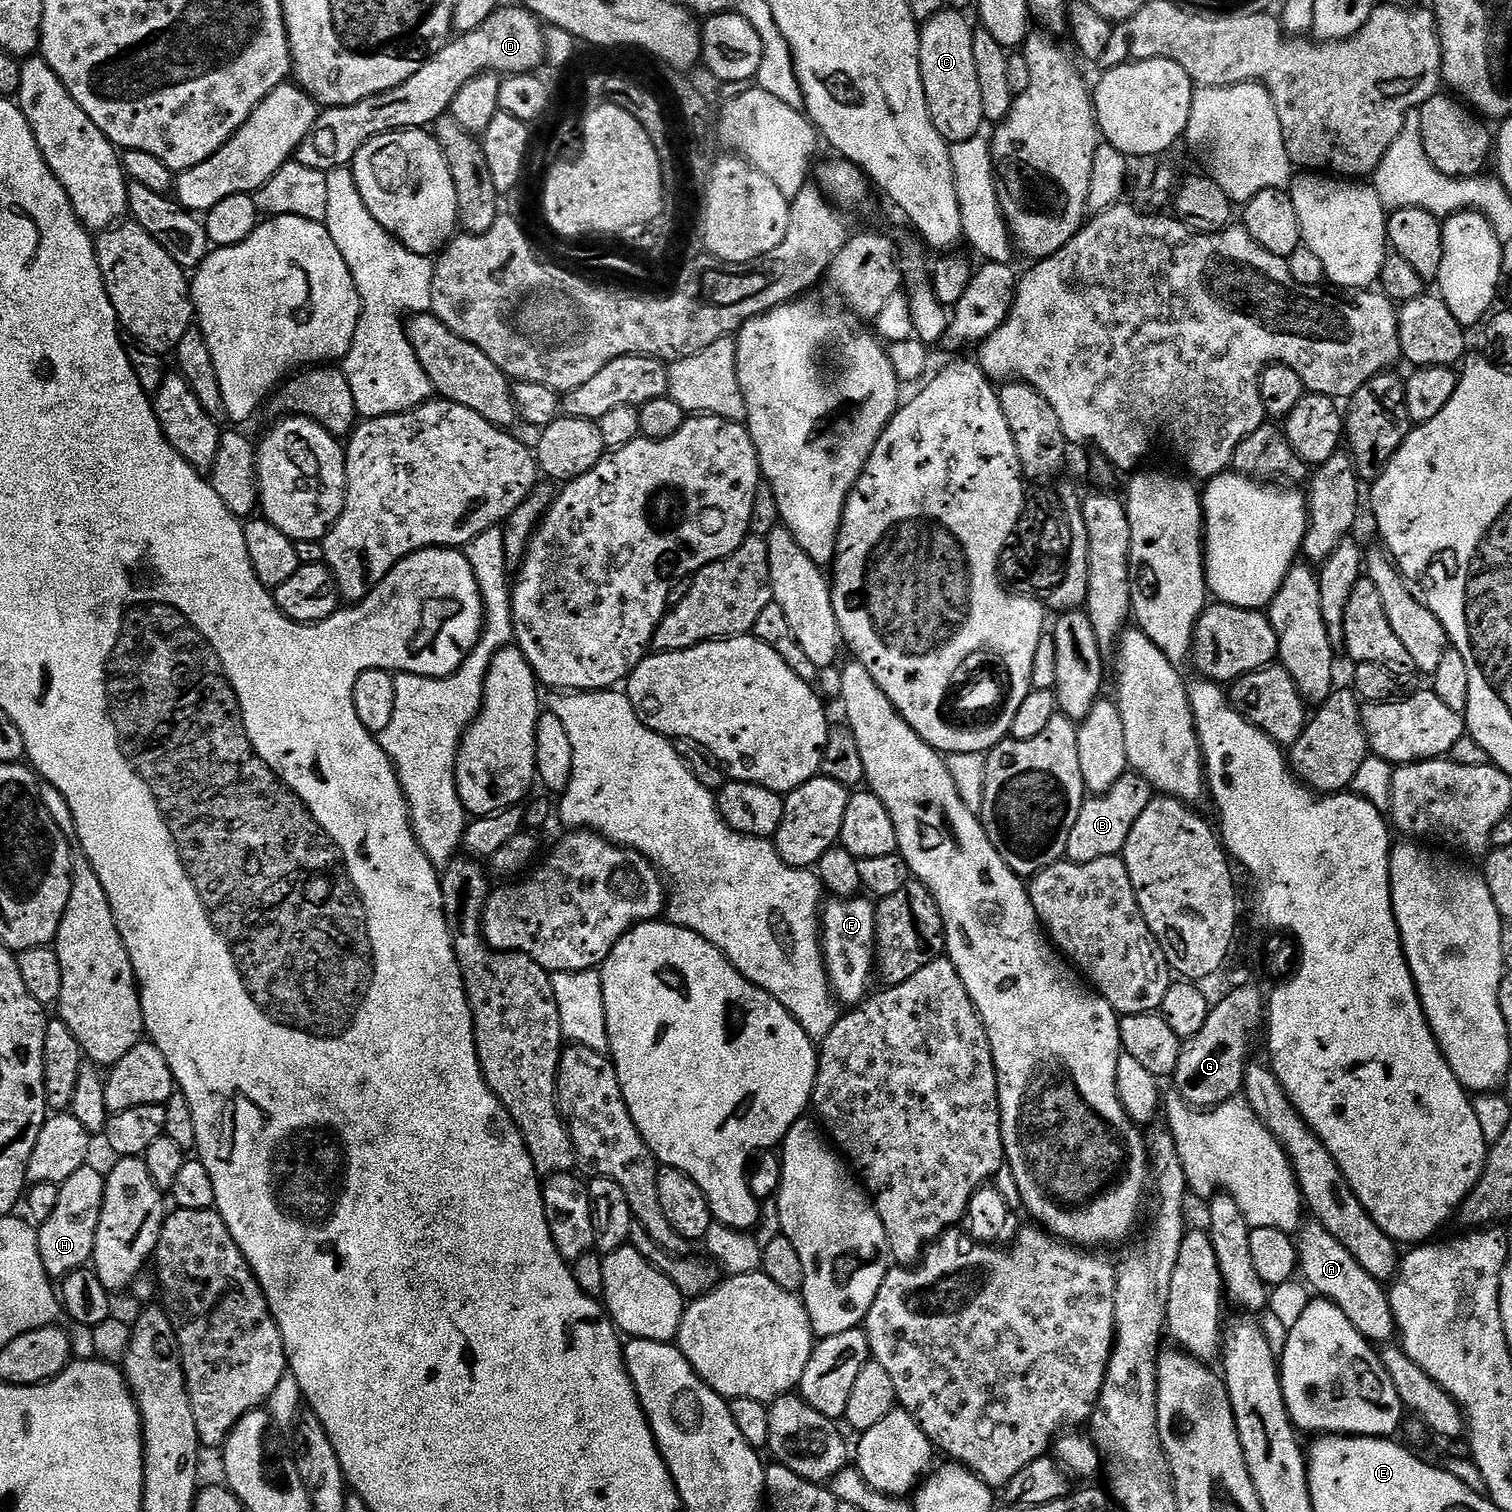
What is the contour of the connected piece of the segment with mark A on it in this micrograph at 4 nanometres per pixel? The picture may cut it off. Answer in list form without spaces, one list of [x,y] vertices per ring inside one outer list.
[[[1315,1222],[1305,1223],[1299,1229],[1296,1250],[1298,1272],[1303,1283],[1317,1297],[1334,1301],[1342,1314],[1354,1322],[1354,1330],[1365,1336],[1369,1344],[1388,1346],[1397,1339],[1396,1323],[1385,1285],[1366,1274],[1366,1270],[1354,1262],[1354,1254],[1350,1254],[1350,1250],[1346,1250],[1346,1246],[1330,1234],[1330,1230]]]

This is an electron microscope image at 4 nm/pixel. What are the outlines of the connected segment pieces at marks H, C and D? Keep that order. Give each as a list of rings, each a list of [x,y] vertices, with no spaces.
[[[85,1166],[66,1178],[66,1182],[60,1185],[58,1206],[54,1206],[54,1214],[45,1224],[39,1225],[36,1234],[38,1250],[42,1254],[42,1266],[46,1266],[46,1274],[50,1277],[68,1276],[85,1267],[92,1259],[96,1227],[102,1214],[105,1178],[103,1171],[99,1172],[92,1167]]]
[[[945,10],[934,14],[934,18],[923,21],[920,28],[920,73],[922,74],[922,90],[926,90],[926,106],[930,110],[930,118],[934,122],[934,130],[938,130],[938,134],[942,134],[942,138],[948,141],[949,145],[957,144],[958,142],[966,142],[970,138],[981,135],[982,129],[985,127],[986,121],[982,114],[982,90],[978,86],[978,69],[974,66],[974,31],[973,25],[968,25],[968,20],[963,11],[960,10]]]
[[[523,6],[497,8],[490,18],[486,18],[486,22],[482,22],[482,26],[478,26],[478,30],[470,30],[449,39],[420,67],[418,74],[410,74],[406,82],[382,94],[362,98],[362,102],[354,102],[350,106],[324,108],[317,115],[314,126],[310,126],[310,134],[302,138],[294,157],[295,163],[323,172],[349,167],[356,158],[356,152],[362,150],[366,142],[387,132],[403,132],[409,128],[424,130],[435,124],[438,117],[451,109],[454,94],[458,94],[458,90],[462,90],[470,78],[484,72],[535,73],[536,67],[540,63],[543,65],[546,60],[545,31],[540,17]]]

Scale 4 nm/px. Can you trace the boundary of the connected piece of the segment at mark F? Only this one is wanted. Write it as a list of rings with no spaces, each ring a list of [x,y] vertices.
[[[863,895],[853,896],[851,898],[829,899],[827,903],[823,905],[820,918],[820,946],[824,949],[824,969],[828,971],[828,984],[832,987],[833,997],[835,997],[841,1005],[848,1004],[844,1006],[855,1006],[859,1004],[861,1000],[869,995],[870,989],[868,989],[868,983],[871,982],[872,976],[874,980],[874,973],[876,972],[876,904]]]

